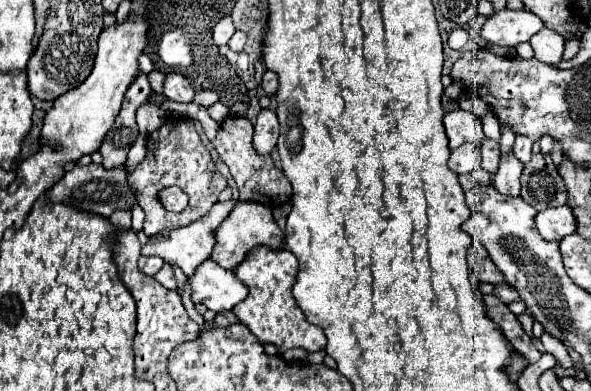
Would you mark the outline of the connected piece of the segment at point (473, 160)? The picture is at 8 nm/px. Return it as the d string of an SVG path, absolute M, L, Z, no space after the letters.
M463 144L451 152L449 168L457 174L469 174L481 166L481 148L475 144Z

